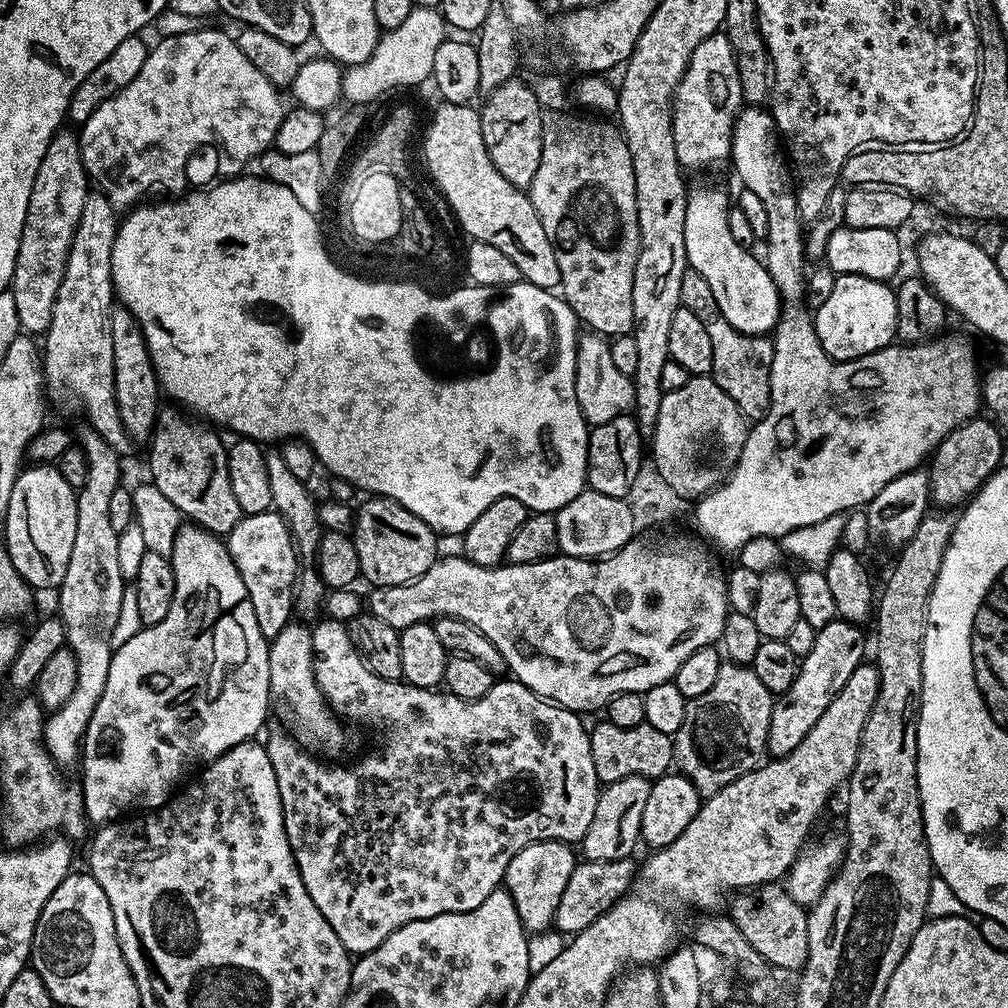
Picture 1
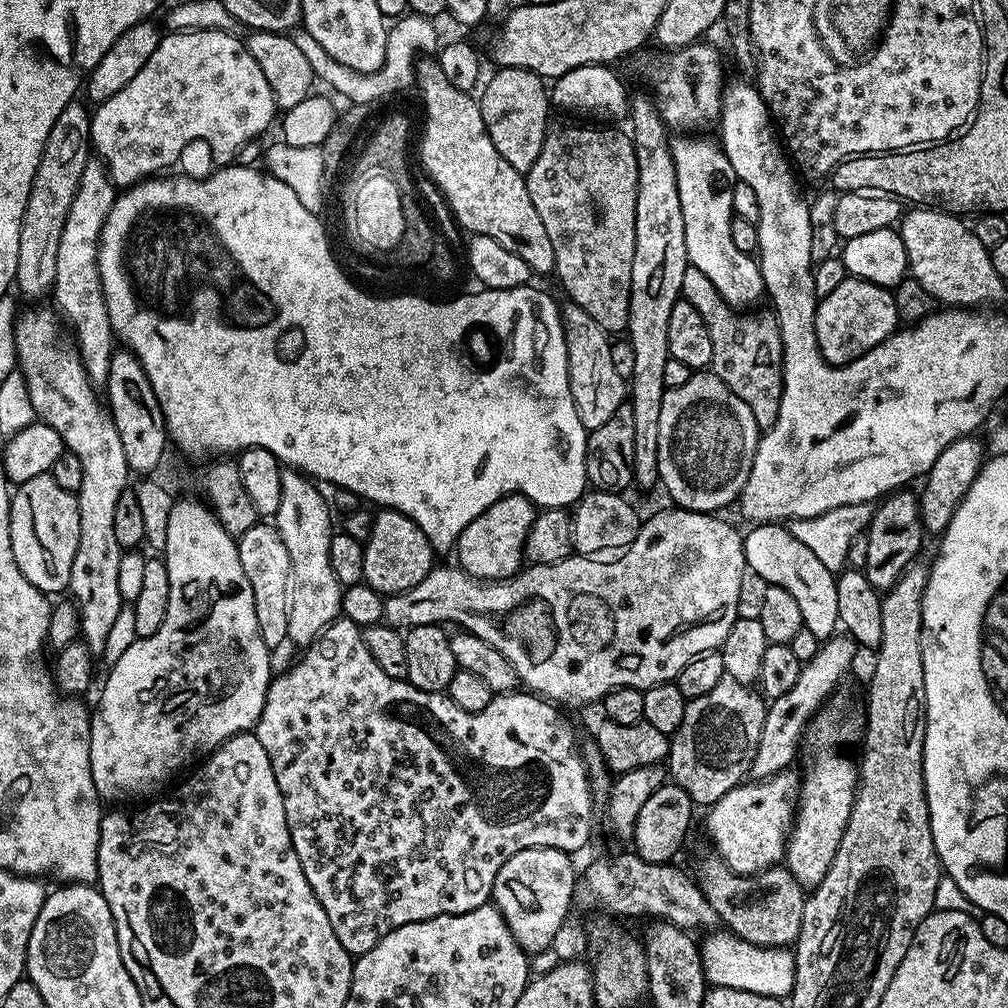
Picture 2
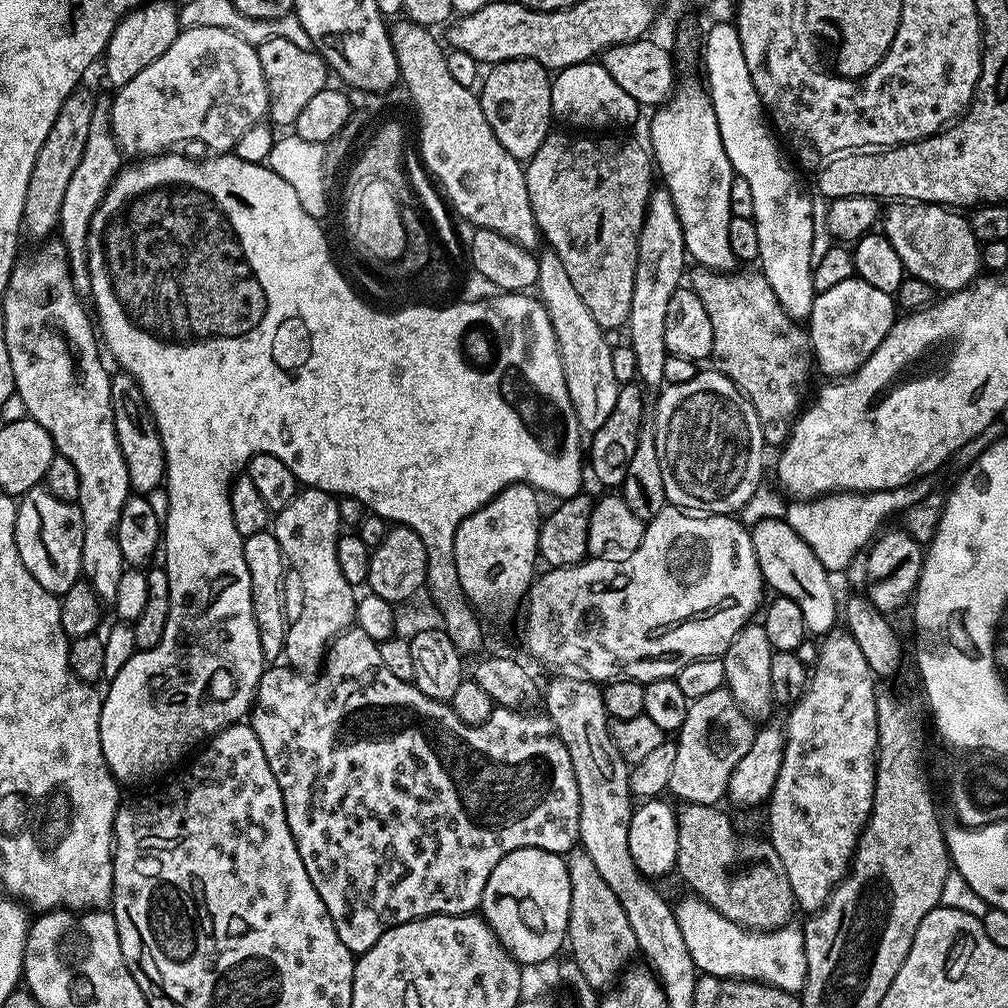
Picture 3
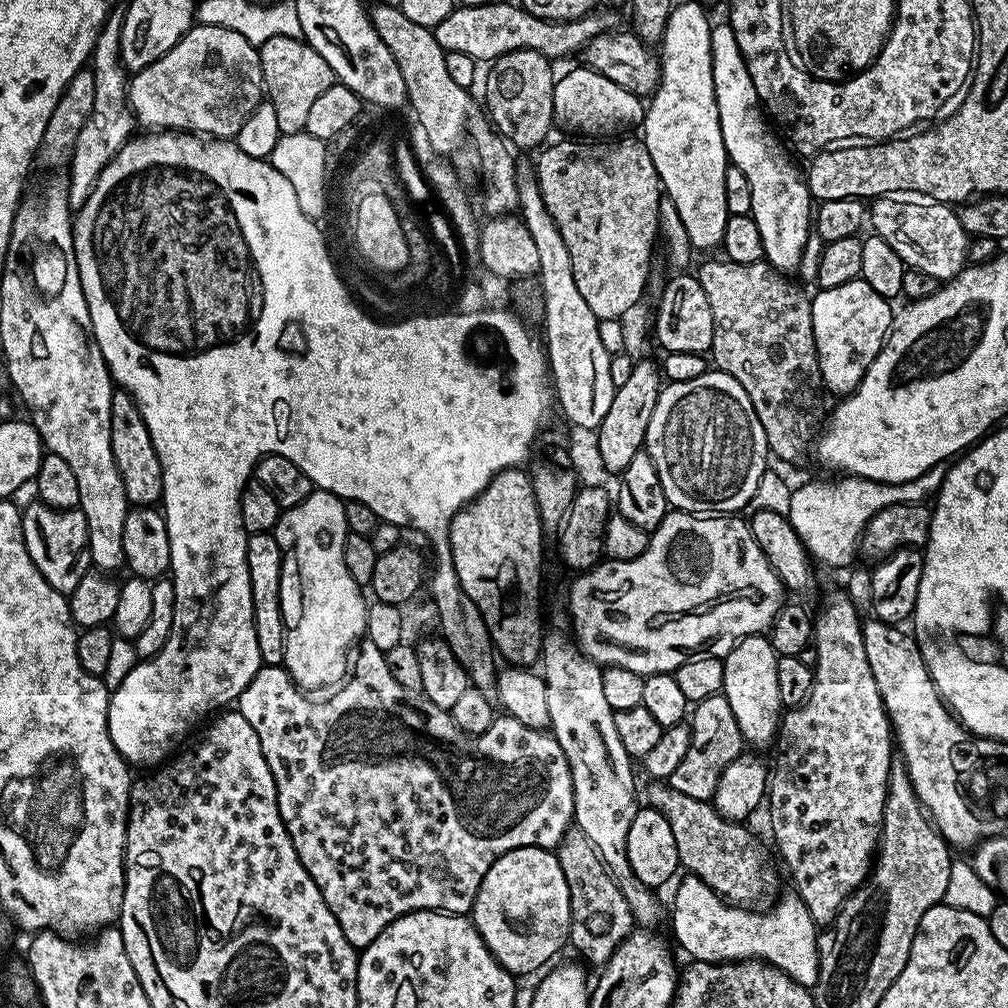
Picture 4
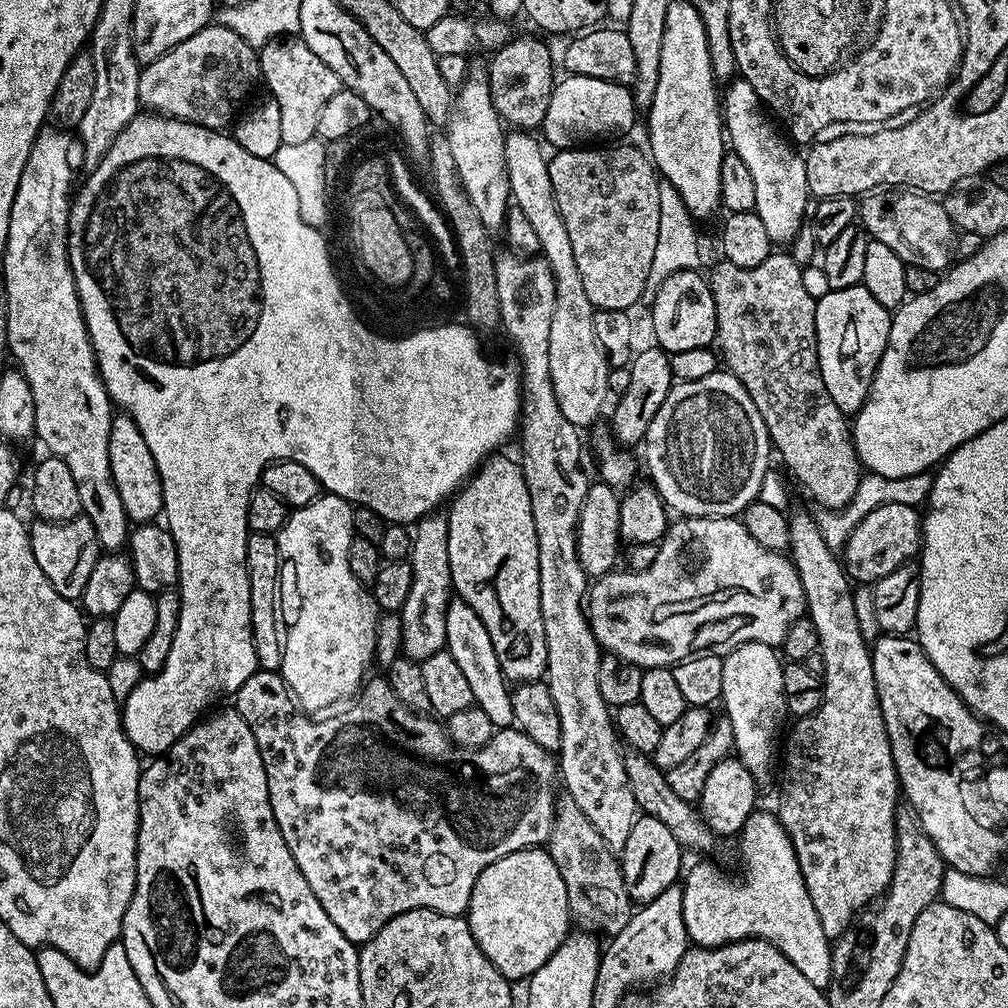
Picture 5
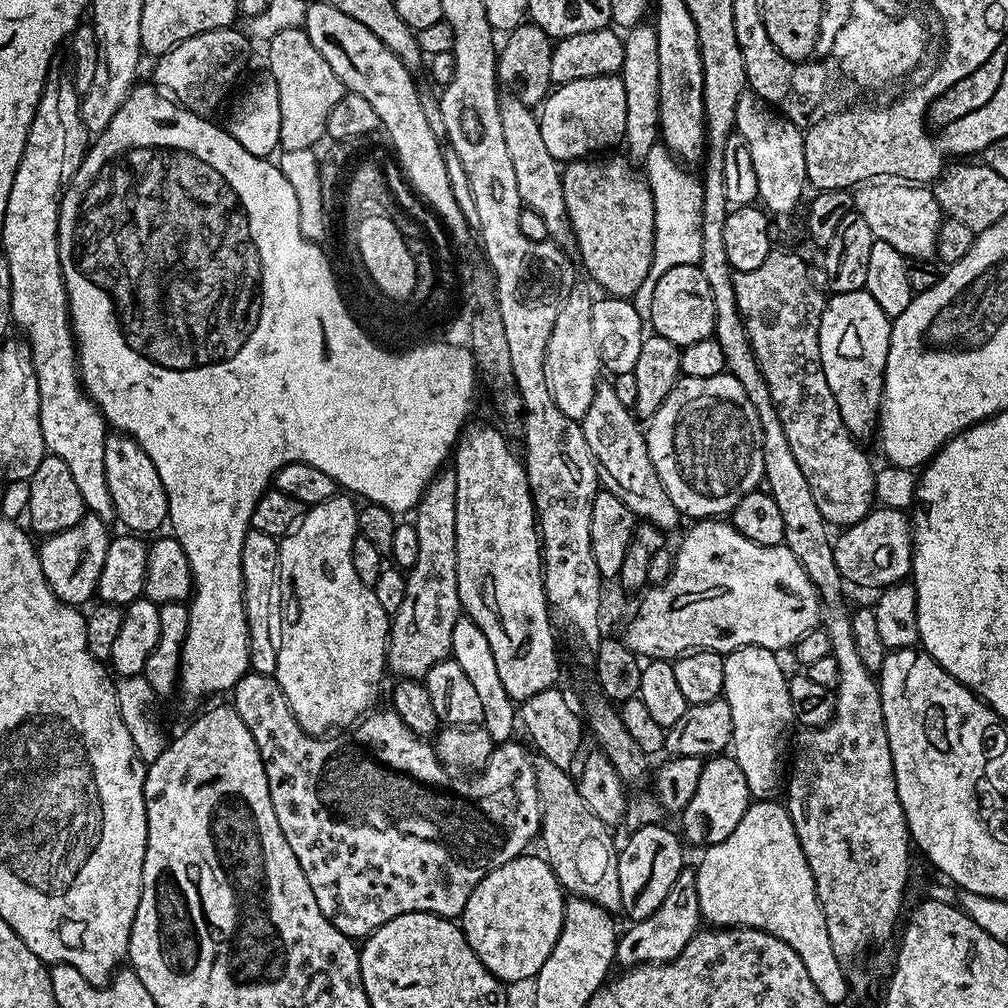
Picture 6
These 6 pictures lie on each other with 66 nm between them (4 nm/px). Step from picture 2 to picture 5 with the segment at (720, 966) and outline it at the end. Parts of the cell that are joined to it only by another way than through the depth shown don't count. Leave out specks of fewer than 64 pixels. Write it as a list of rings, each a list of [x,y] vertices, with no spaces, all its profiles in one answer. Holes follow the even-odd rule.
[[[757,810],[744,824],[744,829],[738,834],[740,840],[740,860],[744,863],[744,869],[740,872],[740,880],[731,880],[722,869],[716,864],[696,864],[692,869],[687,869],[686,875],[682,880],[684,897],[682,898],[682,914],[686,918],[686,930],[688,931],[688,939],[693,945],[702,948],[717,948],[723,944],[731,944],[734,940],[768,940],[774,946],[778,946],[778,950],[782,950],[782,954],[786,954],[786,958],[790,958],[790,962],[794,962],[794,966],[798,966],[798,970],[802,970],[802,975],[814,982],[814,986],[818,986],[821,990],[827,989],[828,984],[832,980],[832,944],[830,938],[822,930],[822,922],[818,922],[818,910],[814,910],[814,902],[810,898],[810,890],[806,890],[806,882],[802,878],[802,870],[798,866],[798,858],[794,854],[794,846],[790,842],[790,838],[786,834],[786,830],[780,825],[779,815],[763,810]]]

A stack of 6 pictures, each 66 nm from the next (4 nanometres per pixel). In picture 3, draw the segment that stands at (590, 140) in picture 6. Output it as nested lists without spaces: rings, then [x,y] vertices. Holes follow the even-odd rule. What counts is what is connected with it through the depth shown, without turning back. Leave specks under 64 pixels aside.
[[[589,62],[575,64],[569,68],[559,69],[552,76],[550,90],[552,114],[557,121],[573,124],[576,130],[624,130],[627,124],[632,124],[639,118],[642,106],[610,74],[606,74],[603,63]]]

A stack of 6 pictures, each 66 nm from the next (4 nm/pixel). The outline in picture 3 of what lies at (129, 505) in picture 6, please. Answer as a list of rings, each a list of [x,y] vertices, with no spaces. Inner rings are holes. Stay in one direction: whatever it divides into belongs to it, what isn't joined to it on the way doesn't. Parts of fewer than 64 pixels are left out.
[[[117,371],[110,382],[110,402],[114,414],[114,434],[118,438],[118,446],[122,450],[122,458],[126,462],[128,487],[136,494],[152,494],[156,487],[166,480],[164,467],[164,451],[162,438],[158,434],[158,426],[144,400],[138,382],[129,372]]]

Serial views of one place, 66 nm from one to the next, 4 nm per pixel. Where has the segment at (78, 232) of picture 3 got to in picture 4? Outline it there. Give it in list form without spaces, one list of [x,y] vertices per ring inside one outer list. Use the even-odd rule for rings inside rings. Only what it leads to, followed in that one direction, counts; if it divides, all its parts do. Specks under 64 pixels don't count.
[[[123,11],[109,12],[108,19],[100,28],[96,45],[92,47],[90,67],[94,74],[94,110],[90,110],[90,118],[86,118],[86,126],[82,126],[82,131],[78,133],[78,142],[72,151],[72,159],[66,165],[68,205],[73,210],[78,210],[84,205],[90,190],[94,190],[102,170],[112,161],[114,154],[122,150],[122,146],[134,132],[134,117],[128,106],[130,76],[120,57],[123,21]]]

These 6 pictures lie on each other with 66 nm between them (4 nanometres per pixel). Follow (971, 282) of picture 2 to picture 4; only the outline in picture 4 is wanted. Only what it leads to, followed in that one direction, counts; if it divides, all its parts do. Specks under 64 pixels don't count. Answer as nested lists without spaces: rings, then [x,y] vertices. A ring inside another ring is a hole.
[[[892,192],[888,196],[875,197],[870,204],[870,228],[875,235],[880,236],[894,248],[905,266],[922,270],[922,274],[930,274],[930,278],[935,280],[950,281],[969,263],[970,237],[968,231],[962,226],[957,209],[918,198],[915,192]]]

